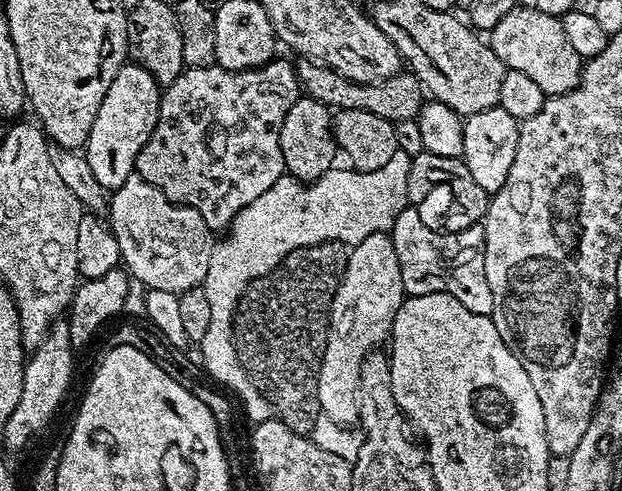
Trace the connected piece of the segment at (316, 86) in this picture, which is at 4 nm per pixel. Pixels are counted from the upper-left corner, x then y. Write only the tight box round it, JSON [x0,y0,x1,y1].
[297,59,425,125]

